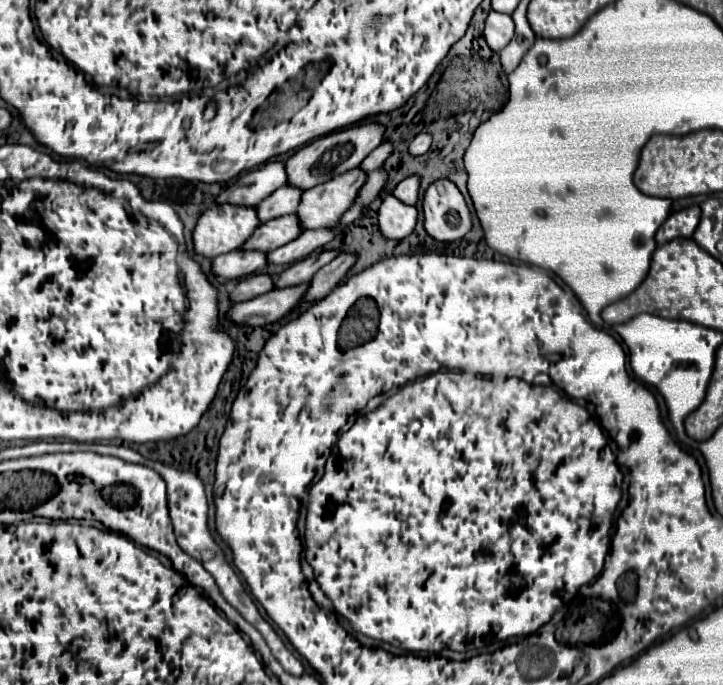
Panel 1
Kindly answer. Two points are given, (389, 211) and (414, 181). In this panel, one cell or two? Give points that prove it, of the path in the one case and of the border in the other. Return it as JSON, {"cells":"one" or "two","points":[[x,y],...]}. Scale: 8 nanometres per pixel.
{"cells":"two","points":[[392,193],[396,198],[400,199],[400,202],[403,202],[408,206],[416,206]]}

